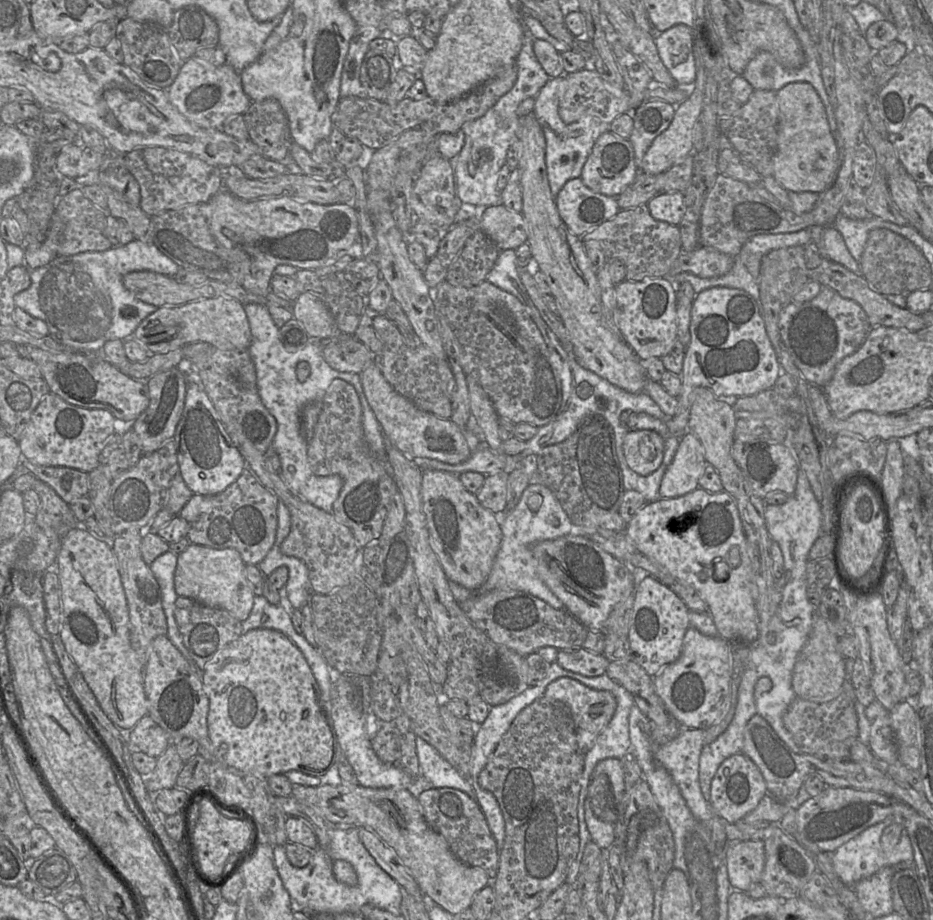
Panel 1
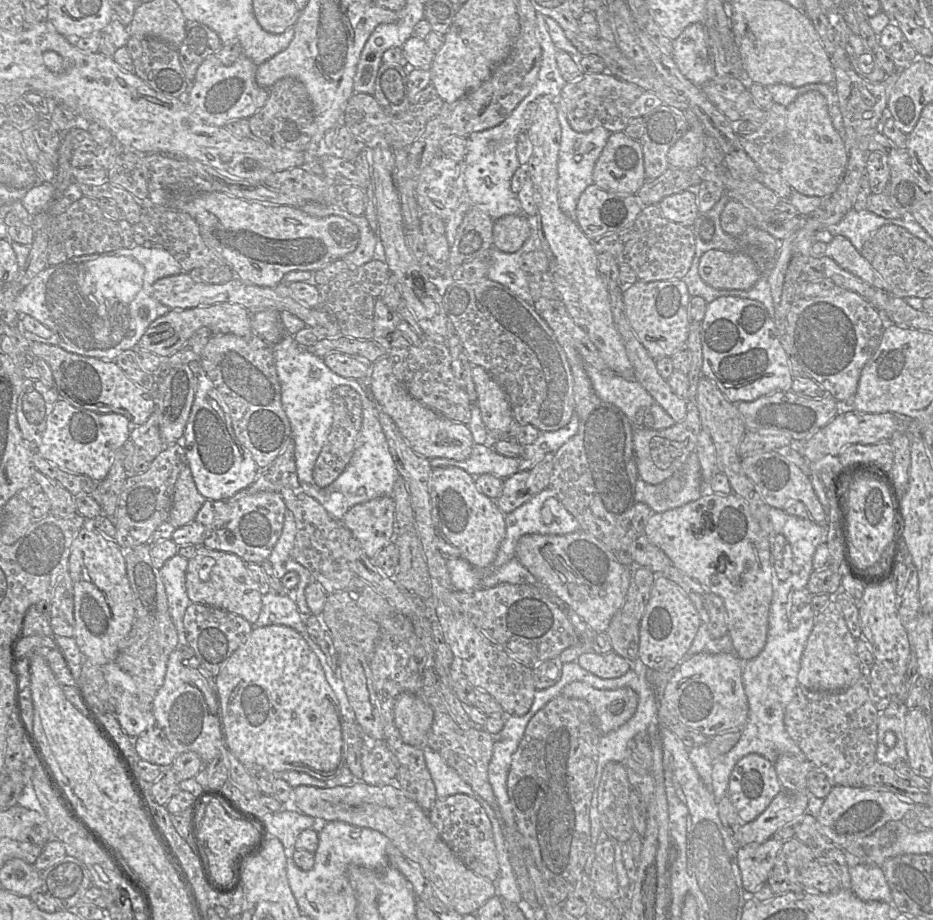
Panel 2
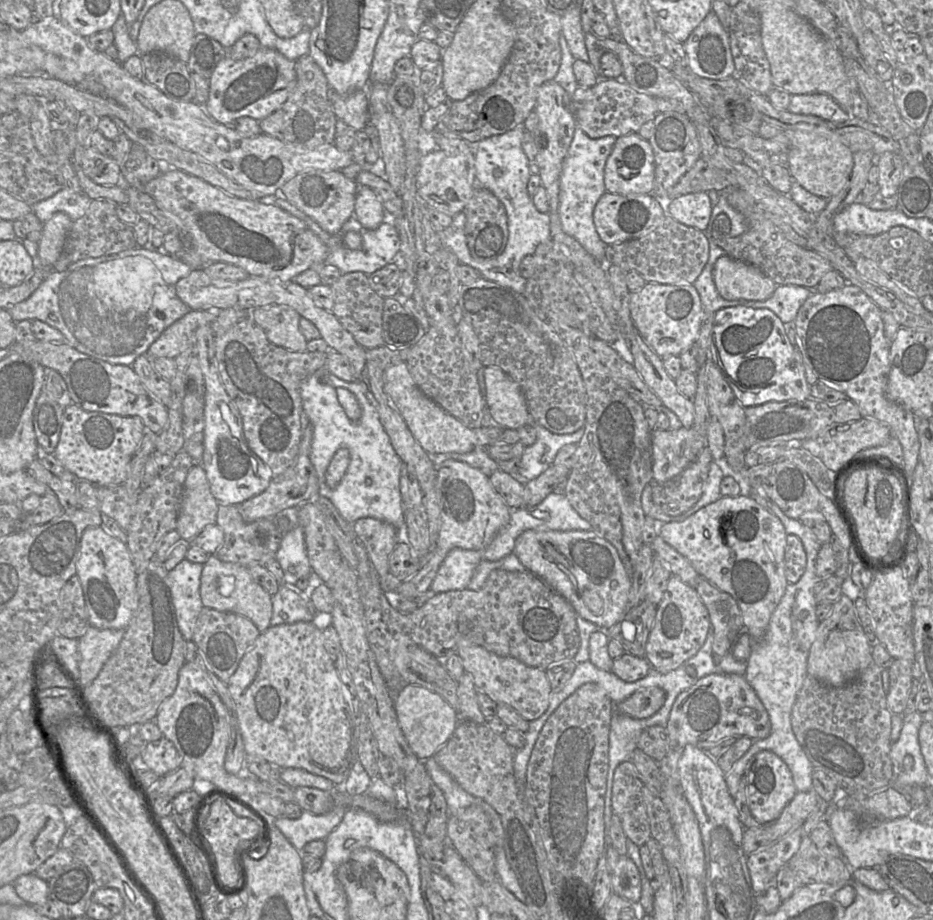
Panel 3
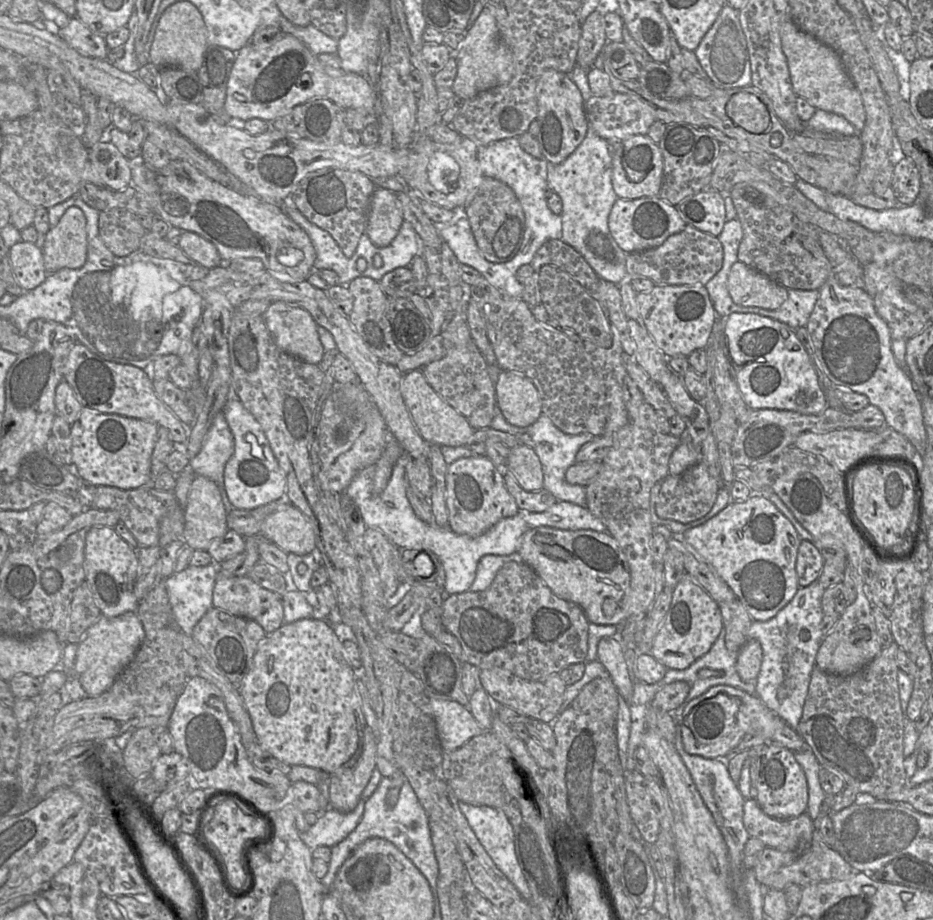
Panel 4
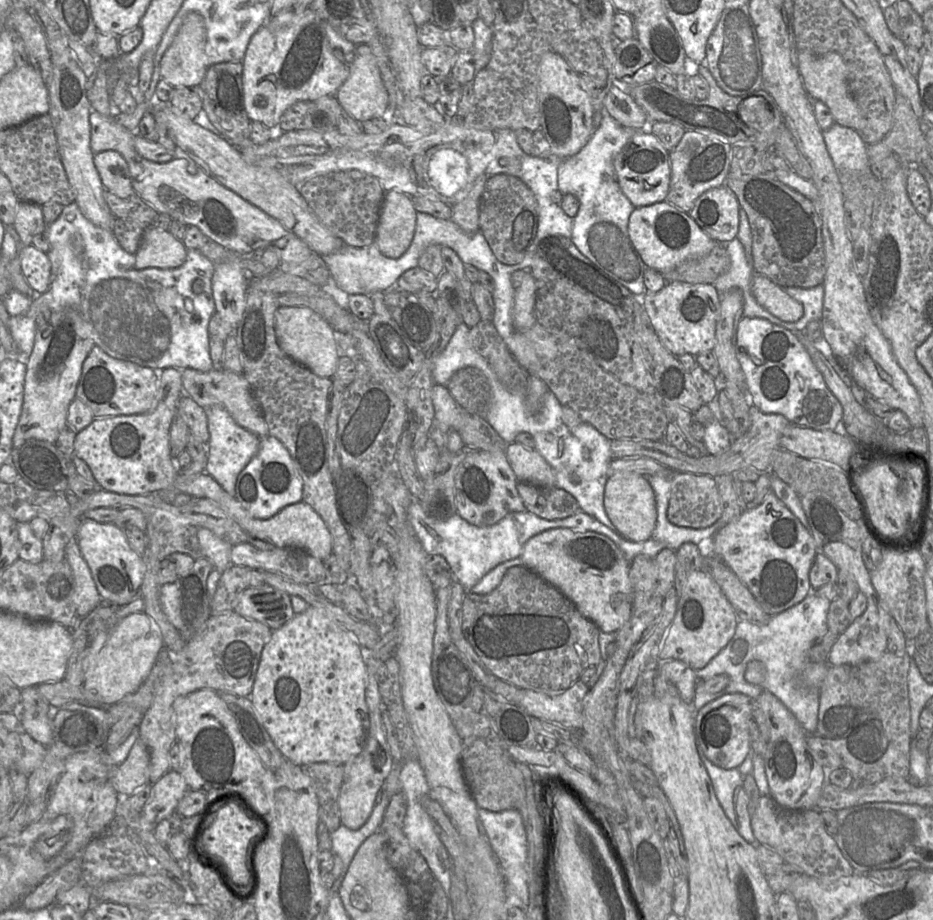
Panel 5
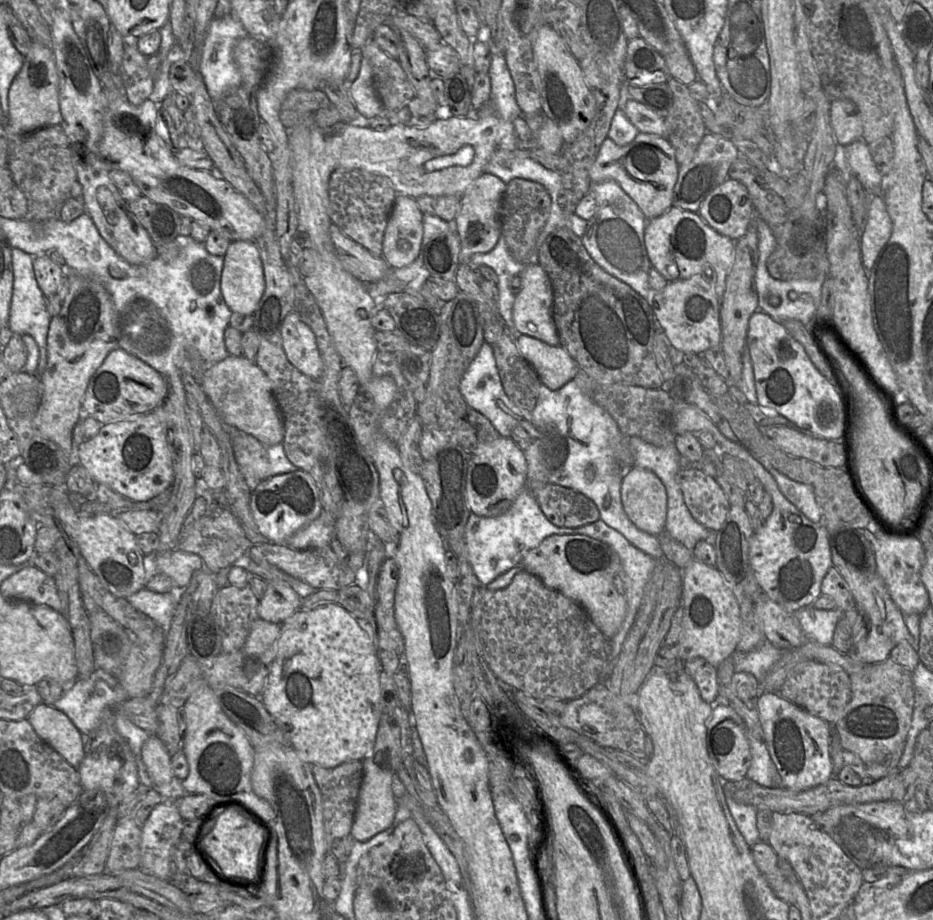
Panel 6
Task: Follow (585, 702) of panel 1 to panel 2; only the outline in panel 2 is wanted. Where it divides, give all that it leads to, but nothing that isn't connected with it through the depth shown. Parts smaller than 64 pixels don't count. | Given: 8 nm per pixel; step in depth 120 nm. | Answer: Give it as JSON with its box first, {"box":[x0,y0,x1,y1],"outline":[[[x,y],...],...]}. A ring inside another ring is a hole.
{"box":[561,681,638,734],"outline":[[[579,681],[567,684],[561,695],[585,700],[593,710],[601,734],[616,730],[626,723],[638,705],[638,695],[631,688],[600,690]]]}

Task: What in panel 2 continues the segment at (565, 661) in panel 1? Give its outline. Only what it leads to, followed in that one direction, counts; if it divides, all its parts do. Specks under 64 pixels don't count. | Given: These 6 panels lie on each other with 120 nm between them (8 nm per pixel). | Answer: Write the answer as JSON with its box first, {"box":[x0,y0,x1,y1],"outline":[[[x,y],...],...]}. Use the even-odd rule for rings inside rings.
{"box":[576,650,634,679],"outline":[[[592,650],[584,651],[576,662],[583,669],[603,679],[621,677],[631,670],[634,664],[613,651],[598,654]]]}

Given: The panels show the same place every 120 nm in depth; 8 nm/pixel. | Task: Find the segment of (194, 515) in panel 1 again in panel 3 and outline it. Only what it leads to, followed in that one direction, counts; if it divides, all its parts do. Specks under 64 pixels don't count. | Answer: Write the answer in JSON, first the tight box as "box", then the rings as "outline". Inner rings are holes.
{"box":[214,504,284,567],"outline":[[[219,504],[215,524],[222,529],[224,540],[214,555],[222,561],[246,567],[254,564],[264,565],[268,559],[275,557],[284,537],[277,518],[264,518],[248,523],[243,520],[236,505]]]}

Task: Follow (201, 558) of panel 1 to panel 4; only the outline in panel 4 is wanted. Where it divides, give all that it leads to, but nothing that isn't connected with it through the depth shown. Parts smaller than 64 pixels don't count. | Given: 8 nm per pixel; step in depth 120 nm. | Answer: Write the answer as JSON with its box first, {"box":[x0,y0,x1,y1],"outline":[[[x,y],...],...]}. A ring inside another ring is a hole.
{"box":[212,564,284,634],"outline":[[[218,564],[218,575],[212,600],[214,608],[221,609],[235,616],[254,620],[264,629],[266,634],[271,634],[283,626],[284,609],[281,595],[261,587],[248,576],[223,575],[220,570],[221,565]]]}

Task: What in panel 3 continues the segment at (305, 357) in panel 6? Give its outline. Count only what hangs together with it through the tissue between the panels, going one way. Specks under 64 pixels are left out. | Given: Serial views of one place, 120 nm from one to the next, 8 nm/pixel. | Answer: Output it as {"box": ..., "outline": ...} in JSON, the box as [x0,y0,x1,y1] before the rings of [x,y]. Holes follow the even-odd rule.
{"box":[251,305,307,351],"outline":[[[271,305],[251,311],[251,319],[265,332],[268,340],[289,351],[307,351],[307,339],[300,331],[302,317],[289,306]]]}

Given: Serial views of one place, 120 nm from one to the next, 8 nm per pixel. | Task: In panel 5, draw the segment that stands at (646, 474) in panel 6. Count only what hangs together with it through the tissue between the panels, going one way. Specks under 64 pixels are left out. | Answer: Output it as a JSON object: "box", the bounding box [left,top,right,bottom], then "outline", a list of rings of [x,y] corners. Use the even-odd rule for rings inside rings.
{"box":[603,472,657,542],"outline":[[[617,472],[607,480],[603,499],[605,512],[614,530],[632,542],[644,542],[652,538],[657,520],[654,490],[648,477],[633,472]]]}

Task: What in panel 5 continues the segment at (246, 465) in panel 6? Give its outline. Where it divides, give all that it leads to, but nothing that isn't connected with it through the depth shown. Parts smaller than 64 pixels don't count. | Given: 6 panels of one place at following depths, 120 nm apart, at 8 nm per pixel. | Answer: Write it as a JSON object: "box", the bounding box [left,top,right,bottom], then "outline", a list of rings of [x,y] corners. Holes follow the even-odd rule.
{"box":[203,406,260,496],"outline":[[[218,406],[203,409],[209,431],[208,460],[204,472],[214,478],[228,494],[234,496],[237,478],[257,453],[260,439],[237,424],[225,409]]]}

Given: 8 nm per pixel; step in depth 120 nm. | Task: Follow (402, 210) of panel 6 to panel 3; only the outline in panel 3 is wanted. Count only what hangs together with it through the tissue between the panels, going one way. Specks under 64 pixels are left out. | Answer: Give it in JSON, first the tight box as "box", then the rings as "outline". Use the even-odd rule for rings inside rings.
{"box":[354,186,385,230],"outline":[[[358,186],[354,217],[369,230],[378,228],[384,221],[385,209],[376,193],[367,186]]]}

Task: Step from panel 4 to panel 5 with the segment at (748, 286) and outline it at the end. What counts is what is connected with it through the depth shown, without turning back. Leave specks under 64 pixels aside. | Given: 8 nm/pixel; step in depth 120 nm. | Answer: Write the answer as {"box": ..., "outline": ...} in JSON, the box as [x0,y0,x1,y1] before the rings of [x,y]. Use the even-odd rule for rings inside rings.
{"box":[751,273,803,322],"outline":[[[754,273],[751,291],[760,306],[783,321],[795,322],[803,315],[802,305],[764,275]]]}

